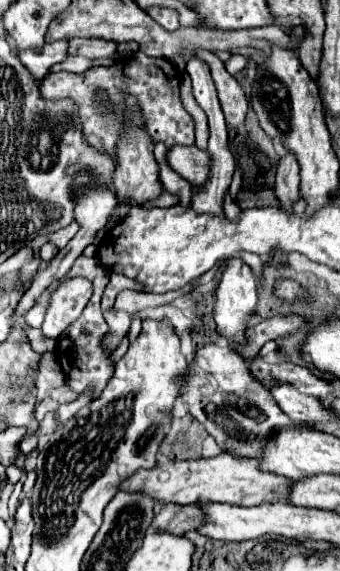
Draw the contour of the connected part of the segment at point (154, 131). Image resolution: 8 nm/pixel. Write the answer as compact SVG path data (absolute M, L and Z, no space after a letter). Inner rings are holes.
M138 51L110 67L90 67L84 73L48 73L40 83L40 95L48 101L74 101L78 105L84 141L96 151L110 155L114 161L120 135L130 117L130 107L126 105L126 97L130 95L138 99L144 131L154 143L164 143L166 149L172 149L174 145L194 145L194 121L180 99L178 69L168 59L148 57Z

